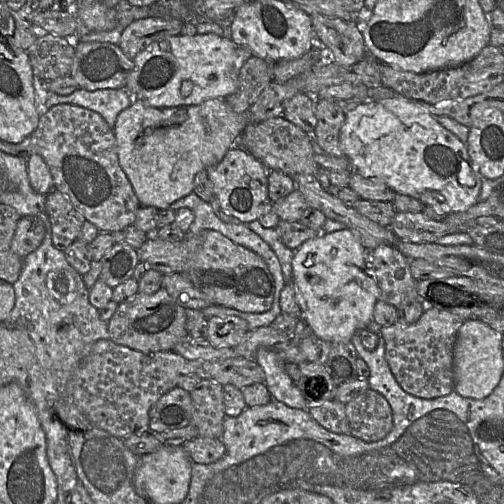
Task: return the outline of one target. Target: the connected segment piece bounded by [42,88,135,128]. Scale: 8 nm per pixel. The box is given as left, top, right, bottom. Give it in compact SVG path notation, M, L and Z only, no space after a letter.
M78 88L69 95L58 95L48 91L42 113L57 104L74 104L99 113L113 128L119 113L128 108L134 99L126 88L95 91Z

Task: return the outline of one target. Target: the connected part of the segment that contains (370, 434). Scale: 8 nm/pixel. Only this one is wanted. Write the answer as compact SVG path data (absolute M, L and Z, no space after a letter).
M368 389L345 404L350 435L365 442L384 439L393 428L392 409L386 398Z

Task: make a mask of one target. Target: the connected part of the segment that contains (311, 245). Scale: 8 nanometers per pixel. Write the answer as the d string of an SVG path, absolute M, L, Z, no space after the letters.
M350 229L334 232L318 232L294 251L292 280L295 298L304 319L315 335L329 343L350 342L353 335L366 329L373 322L373 313L379 301L379 289L371 275L369 251Z

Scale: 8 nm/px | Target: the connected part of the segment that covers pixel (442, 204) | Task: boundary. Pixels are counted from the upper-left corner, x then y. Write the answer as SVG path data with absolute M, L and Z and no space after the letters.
M401 95L398 96L398 98L391 99L390 101L365 102L357 105L355 108L346 111L345 122L340 130L339 136L340 148L344 157L348 159L353 169L360 175L370 179L377 179L385 183L397 194L408 195L416 198L425 204L425 206L432 207L439 215L464 212L479 202L478 197L481 190L483 176L477 171L474 163L471 161L466 145L456 135L444 128L436 120L436 116L431 114L423 103L427 102L412 100Z

